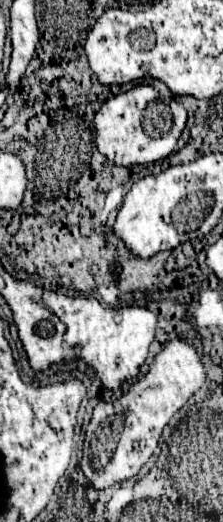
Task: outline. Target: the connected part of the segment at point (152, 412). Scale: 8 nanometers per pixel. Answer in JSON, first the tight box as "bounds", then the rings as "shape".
{"bounds":[80,337,206,489],"shape":[[[176,337],[176,339],[168,341],[166,347],[156,355],[154,363],[150,365],[150,371],[142,379],[138,379],[120,399],[116,399],[112,403],[100,401],[92,413],[88,427],[86,427],[84,451],[82,451],[82,463],[80,463],[90,485],[94,489],[106,489],[114,483],[120,483],[120,481],[136,475],[140,471],[140,467],[154,453],[162,429],[168,425],[172,415],[200,389],[200,381],[204,381],[204,379],[206,379],[206,369],[200,363],[198,351],[192,345],[188,345],[184,339]]]}

